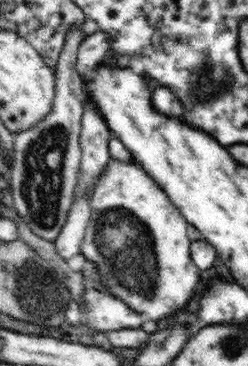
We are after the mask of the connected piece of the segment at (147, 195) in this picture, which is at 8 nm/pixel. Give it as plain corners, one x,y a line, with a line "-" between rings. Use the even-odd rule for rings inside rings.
110,159
95,184
81,253
96,263
105,290
122,299
133,311
142,314
145,320
159,322
183,309
194,296
200,282
200,270
191,259
191,241
186,233
188,222
183,214
172,204
159,184
136,162

